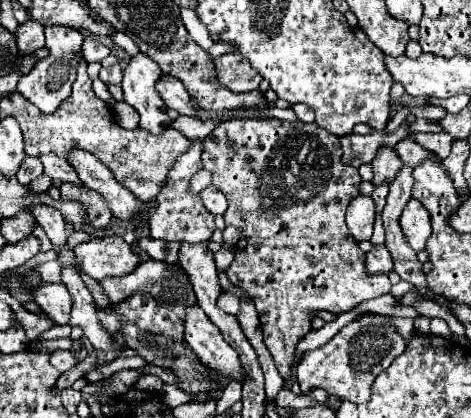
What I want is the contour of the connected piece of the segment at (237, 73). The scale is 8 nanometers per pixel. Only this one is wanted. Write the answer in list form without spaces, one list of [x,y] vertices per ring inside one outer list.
[[[230,52],[214,60],[216,66],[216,78],[224,88],[230,88],[232,92],[252,92],[258,90],[258,84],[262,82],[262,76],[240,56],[240,52]]]

